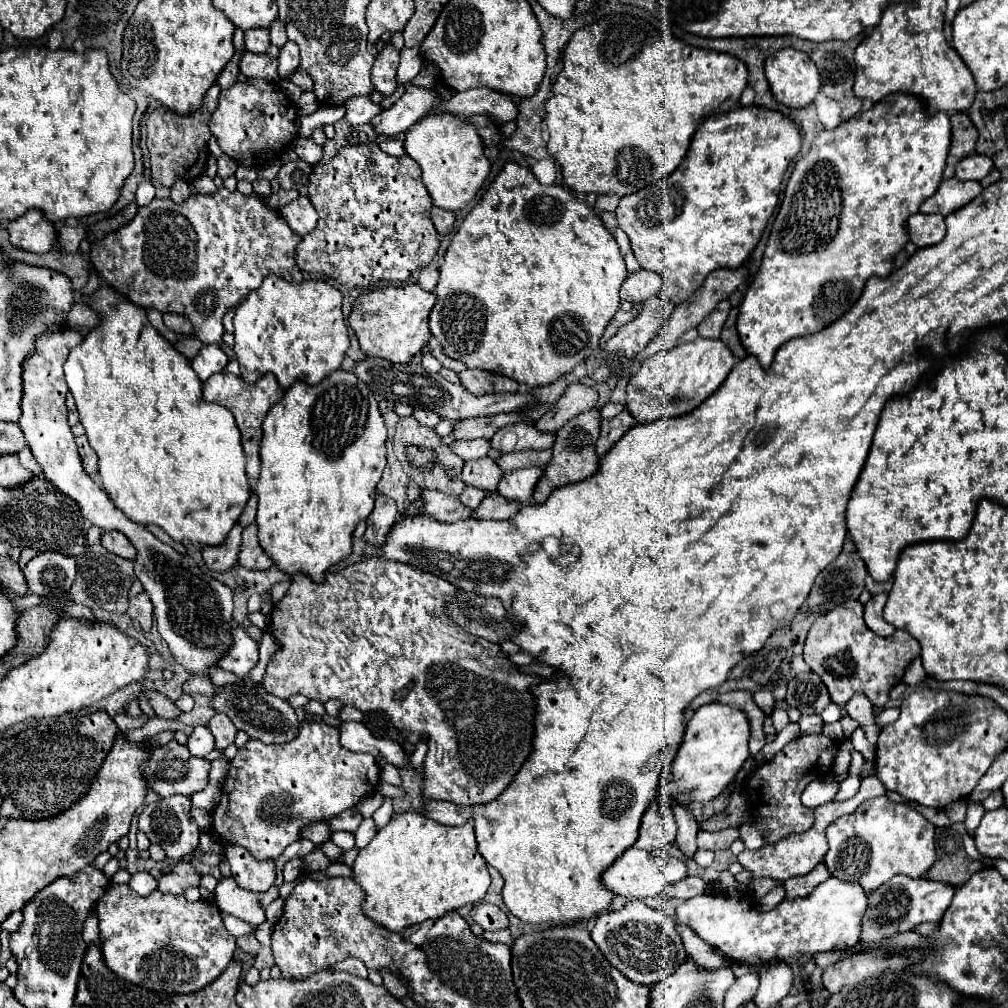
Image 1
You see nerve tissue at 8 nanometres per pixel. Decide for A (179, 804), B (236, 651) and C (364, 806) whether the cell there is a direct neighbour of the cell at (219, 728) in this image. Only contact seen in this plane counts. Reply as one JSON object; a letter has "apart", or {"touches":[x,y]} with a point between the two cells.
{"A":"apart","B":"apart","C":"apart"}

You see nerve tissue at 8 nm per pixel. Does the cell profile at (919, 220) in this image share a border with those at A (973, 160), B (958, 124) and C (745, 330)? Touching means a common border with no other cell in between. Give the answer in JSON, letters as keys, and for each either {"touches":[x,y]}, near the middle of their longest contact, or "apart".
{"A":"apart","B":"apart","C":{"touches":[907,225]}}

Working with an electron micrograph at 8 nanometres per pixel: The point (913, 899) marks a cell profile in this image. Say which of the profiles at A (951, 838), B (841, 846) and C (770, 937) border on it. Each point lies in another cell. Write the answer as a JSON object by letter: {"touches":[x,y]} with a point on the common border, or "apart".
{"A":{"touches":[940,881]},"B":{"touches":[893,877]},"C":{"touches":[862,917]}}

